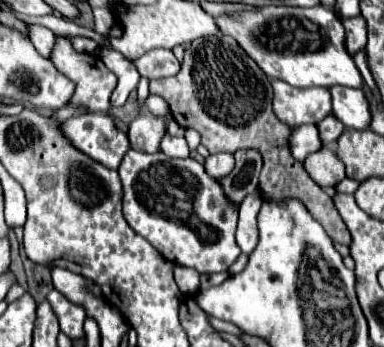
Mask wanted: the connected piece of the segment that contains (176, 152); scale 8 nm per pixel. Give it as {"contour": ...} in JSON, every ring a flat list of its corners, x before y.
{"contour":[[164,136,162,138,162,144,160,144,162,152,170,158,188,158,190,156,190,150,188,150,188,144,184,138,172,138,172,136]]}

